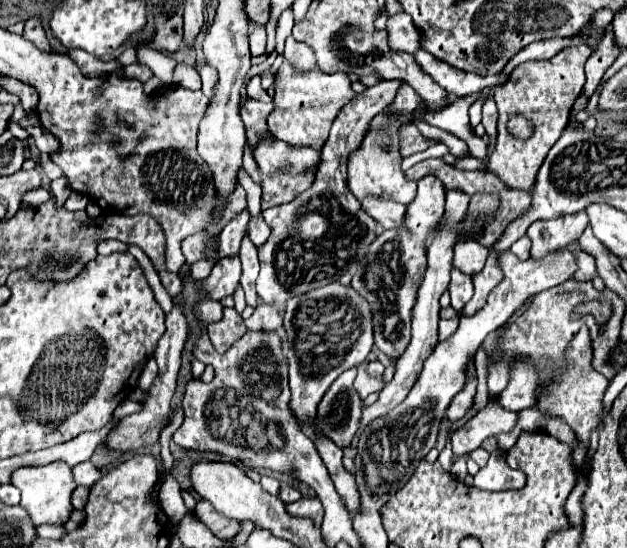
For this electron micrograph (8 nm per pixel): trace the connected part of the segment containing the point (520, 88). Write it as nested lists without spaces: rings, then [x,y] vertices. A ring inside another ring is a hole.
[[[576,45],[564,47],[552,59],[546,61],[526,61],[510,73],[510,79],[504,87],[494,89],[494,101],[498,105],[500,117],[498,117],[498,137],[488,163],[488,171],[498,175],[508,187],[524,191],[532,189],[544,157],[548,155],[552,145],[560,139],[560,133],[568,125],[572,105],[580,95],[580,91],[584,89],[586,83],[584,63],[591,53],[588,45]],[[516,113],[534,121],[536,129],[530,139],[516,139],[514,135],[508,133],[506,123]]]

